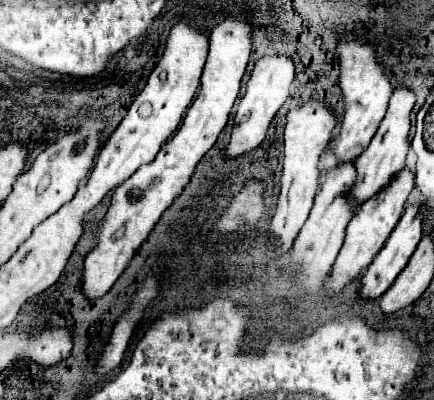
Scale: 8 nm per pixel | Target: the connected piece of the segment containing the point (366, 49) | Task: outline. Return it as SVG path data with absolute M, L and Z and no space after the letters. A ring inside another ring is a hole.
M353 33L343 35L343 41L339 45L339 55L341 55L341 77L339 77L339 87L343 93L343 119L341 119L341 131L335 137L333 143L333 153L339 163L351 163L355 161L365 147L371 143L379 123L385 117L389 99L391 99L391 85L389 79L383 75L375 55L373 47L365 43L365 39L357 39Z

